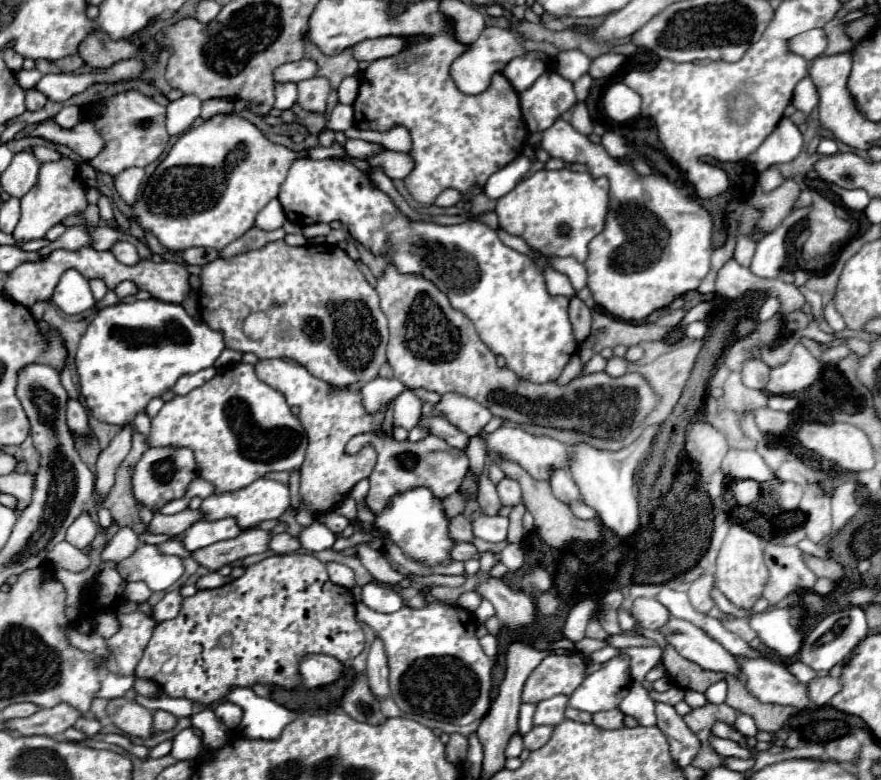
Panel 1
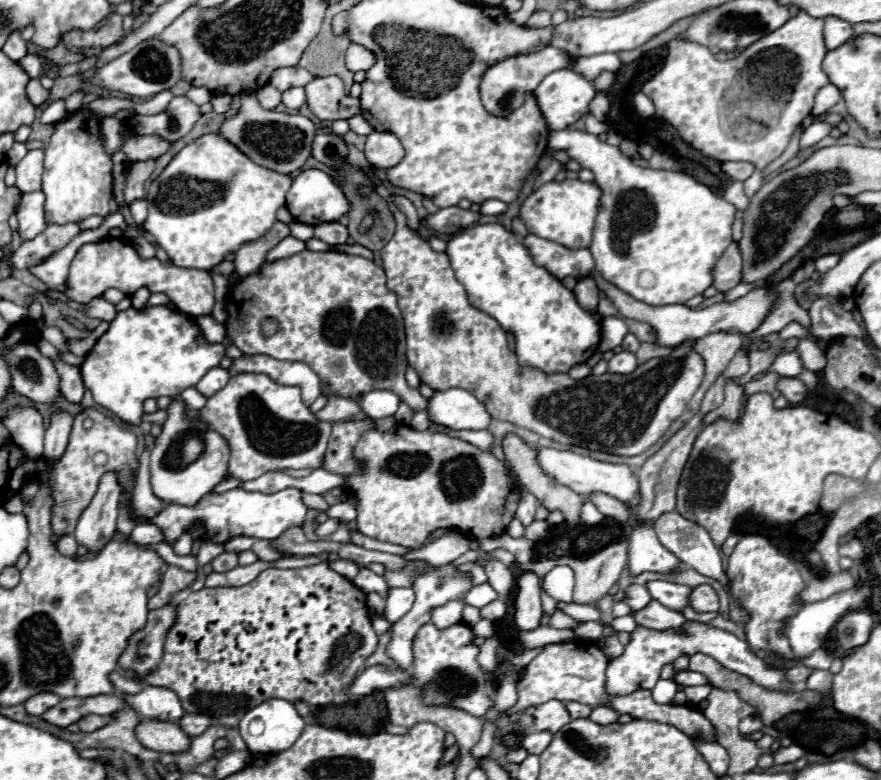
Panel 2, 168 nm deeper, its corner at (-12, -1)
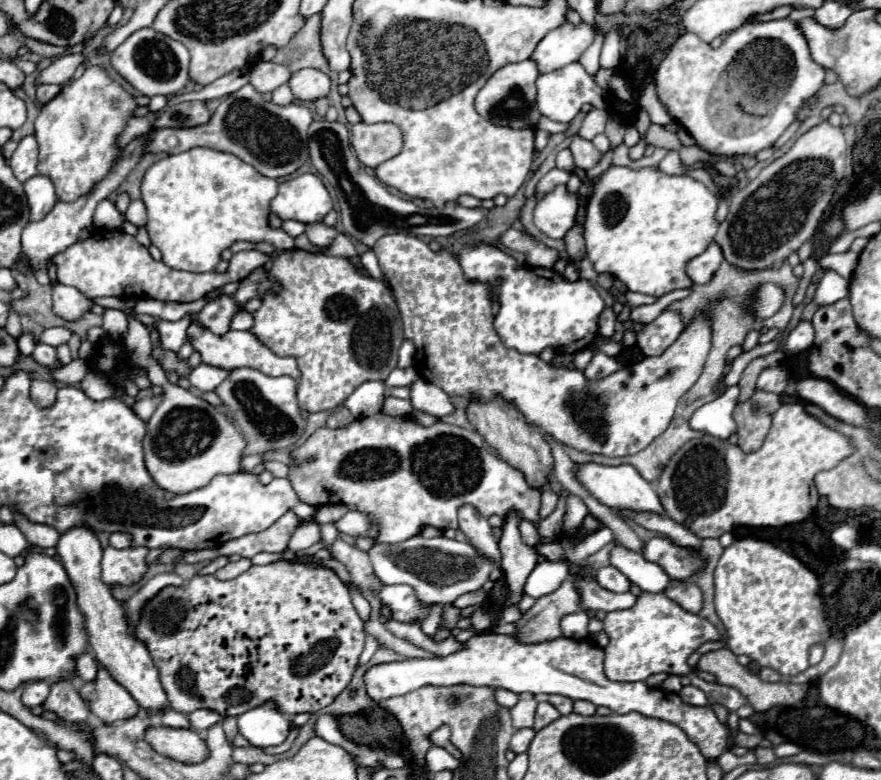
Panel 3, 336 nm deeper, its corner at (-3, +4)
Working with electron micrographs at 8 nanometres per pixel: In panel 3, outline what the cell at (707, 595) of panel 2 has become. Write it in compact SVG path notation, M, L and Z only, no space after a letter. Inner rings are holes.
M681 581L675 587L665 589L665 595L691 613L699 613L703 607L703 593L693 581Z

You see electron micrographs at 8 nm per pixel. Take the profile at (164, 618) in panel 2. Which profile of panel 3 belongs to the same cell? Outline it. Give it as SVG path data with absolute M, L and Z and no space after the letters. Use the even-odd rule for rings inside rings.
M71 527L67 533L61 535L57 543L57 553L61 557L61 563L65 571L69 573L75 589L77 589L77 605L87 621L87 633L91 639L91 649L95 659L105 667L111 677L121 683L133 699L147 711L159 711L167 707L167 695L159 683L157 667L153 665L153 659L145 647L143 641L137 639L133 629L129 627L125 609L121 603L111 595L109 587L101 581L101 543L97 539L97 533L91 527Z

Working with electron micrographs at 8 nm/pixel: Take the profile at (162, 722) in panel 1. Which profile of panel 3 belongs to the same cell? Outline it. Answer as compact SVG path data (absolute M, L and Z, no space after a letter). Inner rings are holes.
M199 709L199 711L189 713L187 719L189 719L189 723L191 723L191 729L195 729L195 731L205 731L205 729L209 729L211 725L219 723L223 717L221 717L219 713L215 713L215 711Z

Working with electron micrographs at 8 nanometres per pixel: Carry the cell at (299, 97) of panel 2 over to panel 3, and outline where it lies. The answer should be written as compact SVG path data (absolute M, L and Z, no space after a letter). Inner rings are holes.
M281 85L279 89L275 89L273 91L273 103L277 103L277 105L289 105L291 101L293 101L295 97L293 97L293 93L291 93L291 87L289 85Z

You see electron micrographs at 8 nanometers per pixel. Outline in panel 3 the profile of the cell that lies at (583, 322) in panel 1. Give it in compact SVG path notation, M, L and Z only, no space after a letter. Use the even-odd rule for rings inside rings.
M583 205L579 209L579 217L577 217L577 225L575 229L571 229L571 233L567 233L565 237L565 247L567 253L571 257L573 263L579 263L585 257L585 241L583 241Z

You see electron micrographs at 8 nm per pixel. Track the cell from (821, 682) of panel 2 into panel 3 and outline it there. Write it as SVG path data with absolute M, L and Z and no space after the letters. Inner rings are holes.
M755 537L733 541L721 555L715 569L715 609L727 629L725 645L735 655L747 655L761 667L771 667L781 675L799 675L809 667L809 647L827 641L829 627L825 605L815 573L811 573L797 557Z

